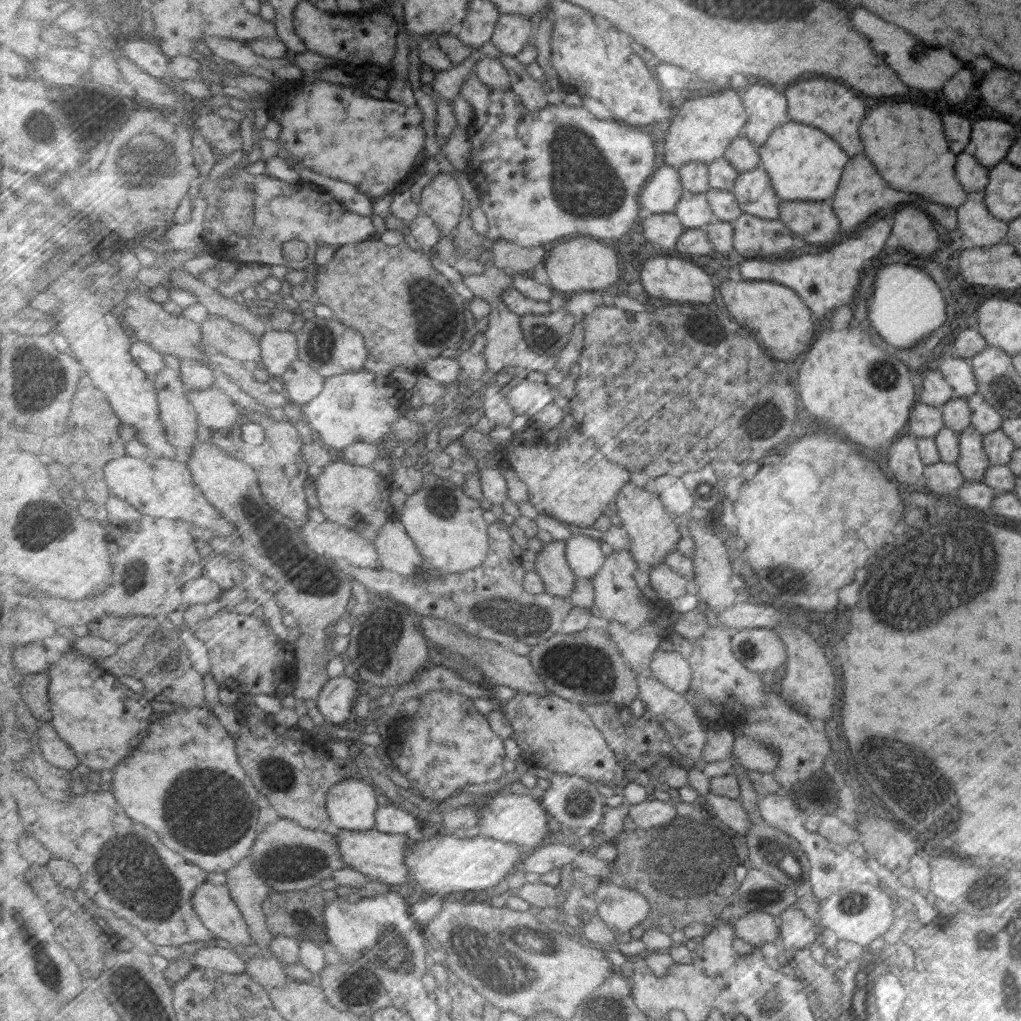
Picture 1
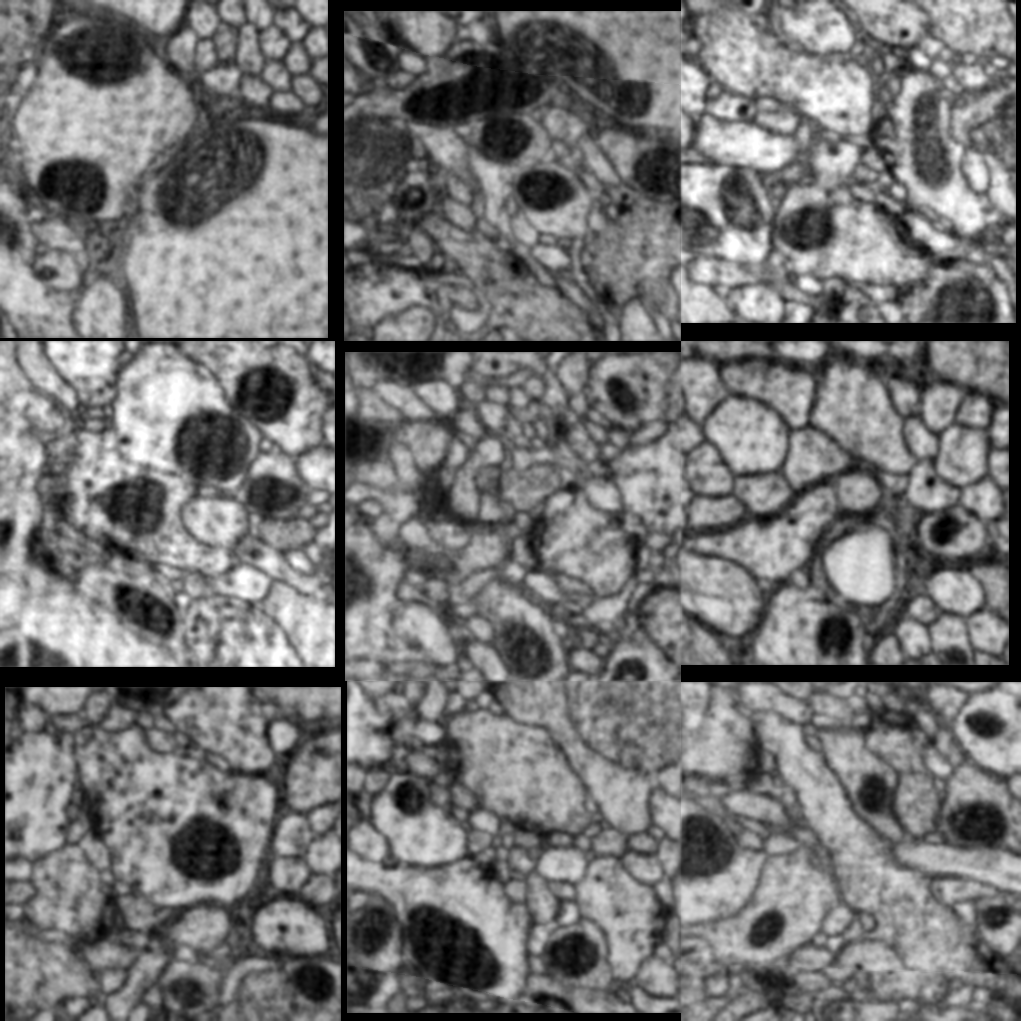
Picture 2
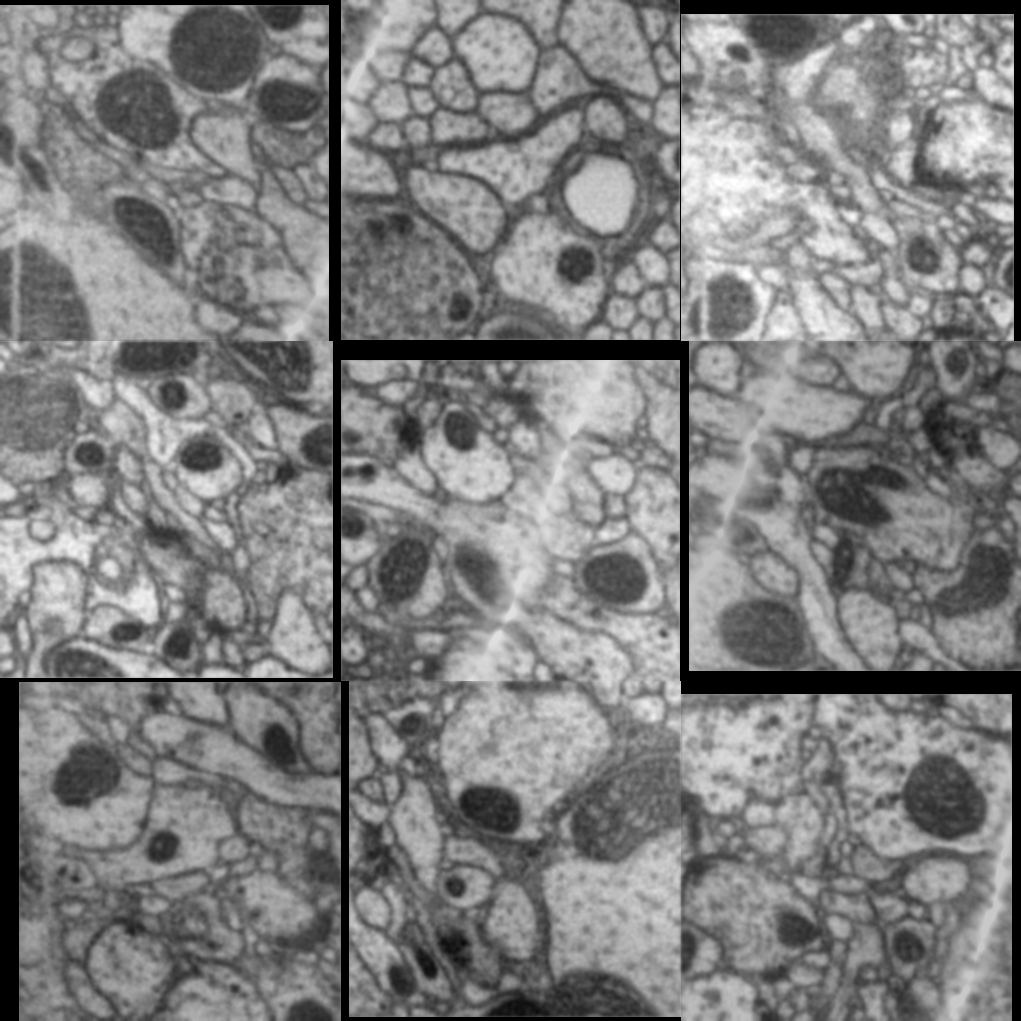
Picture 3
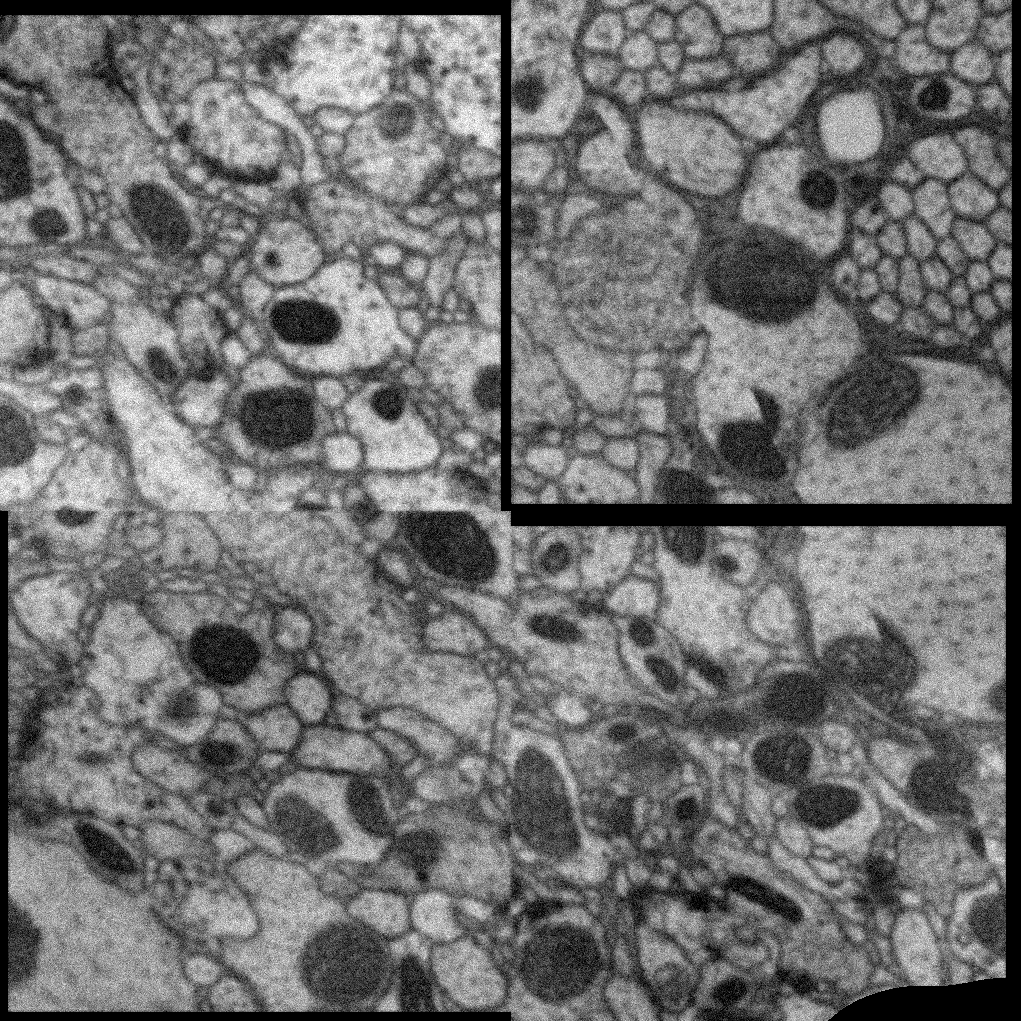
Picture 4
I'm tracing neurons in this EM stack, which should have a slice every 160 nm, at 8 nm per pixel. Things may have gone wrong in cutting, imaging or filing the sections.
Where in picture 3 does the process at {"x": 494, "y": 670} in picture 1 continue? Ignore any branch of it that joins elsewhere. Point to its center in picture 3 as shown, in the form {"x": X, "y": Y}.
{"x": 666, "y": 662}

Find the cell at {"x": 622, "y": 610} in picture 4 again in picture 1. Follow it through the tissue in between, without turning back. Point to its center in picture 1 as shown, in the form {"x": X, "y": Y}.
{"x": 670, "y": 668}

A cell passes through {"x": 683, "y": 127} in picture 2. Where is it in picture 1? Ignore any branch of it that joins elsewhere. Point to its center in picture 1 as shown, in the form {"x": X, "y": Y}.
{"x": 381, "y": 856}

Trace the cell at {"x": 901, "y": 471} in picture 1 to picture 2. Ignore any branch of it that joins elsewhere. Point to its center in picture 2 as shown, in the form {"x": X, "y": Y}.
{"x": 180, "y": 49}

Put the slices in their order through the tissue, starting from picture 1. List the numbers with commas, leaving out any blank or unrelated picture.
1, 3, 2, 4

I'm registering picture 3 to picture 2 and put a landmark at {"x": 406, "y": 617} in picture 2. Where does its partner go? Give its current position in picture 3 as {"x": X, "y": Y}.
{"x": 801, "y": 203}

